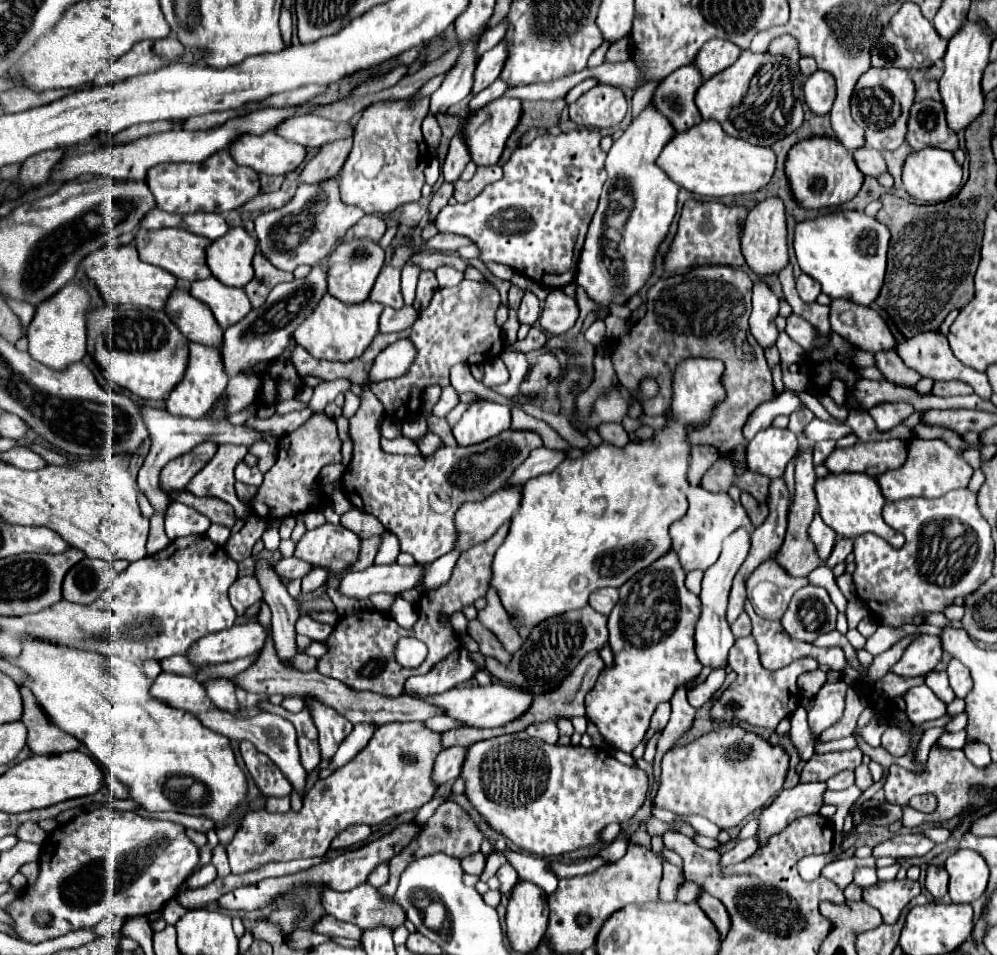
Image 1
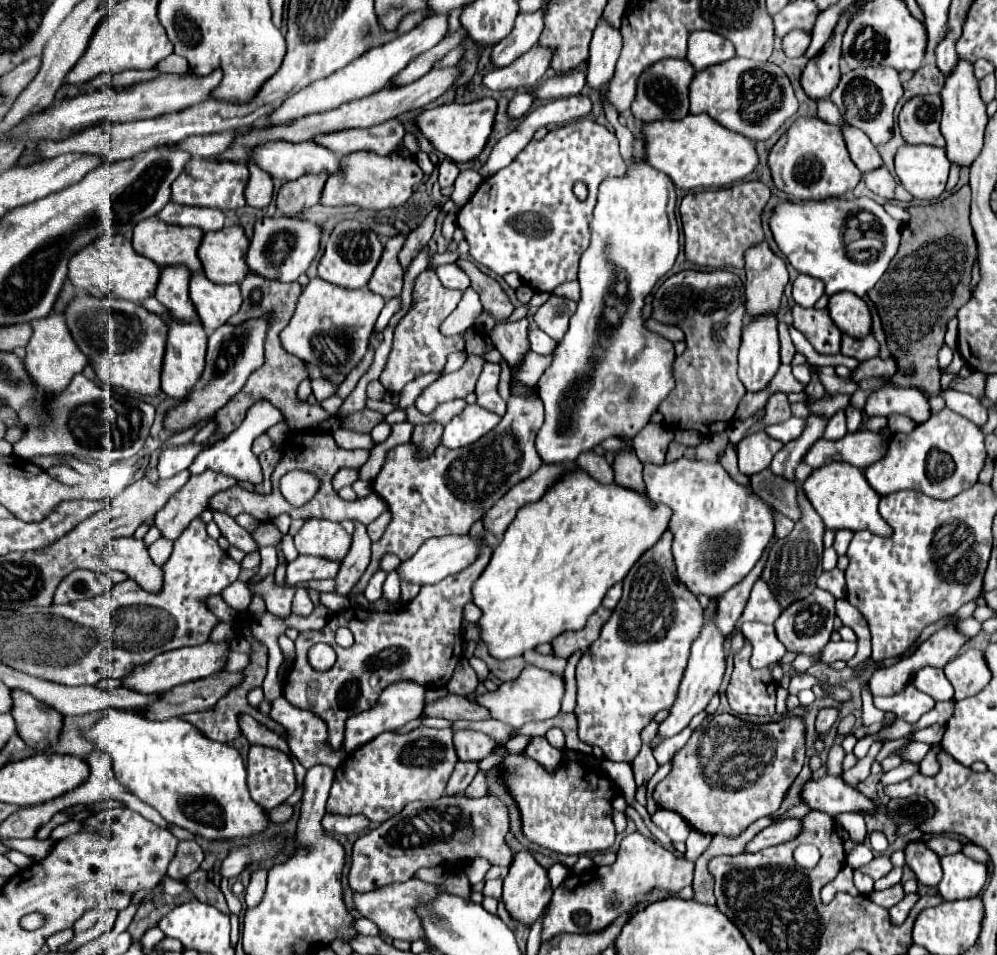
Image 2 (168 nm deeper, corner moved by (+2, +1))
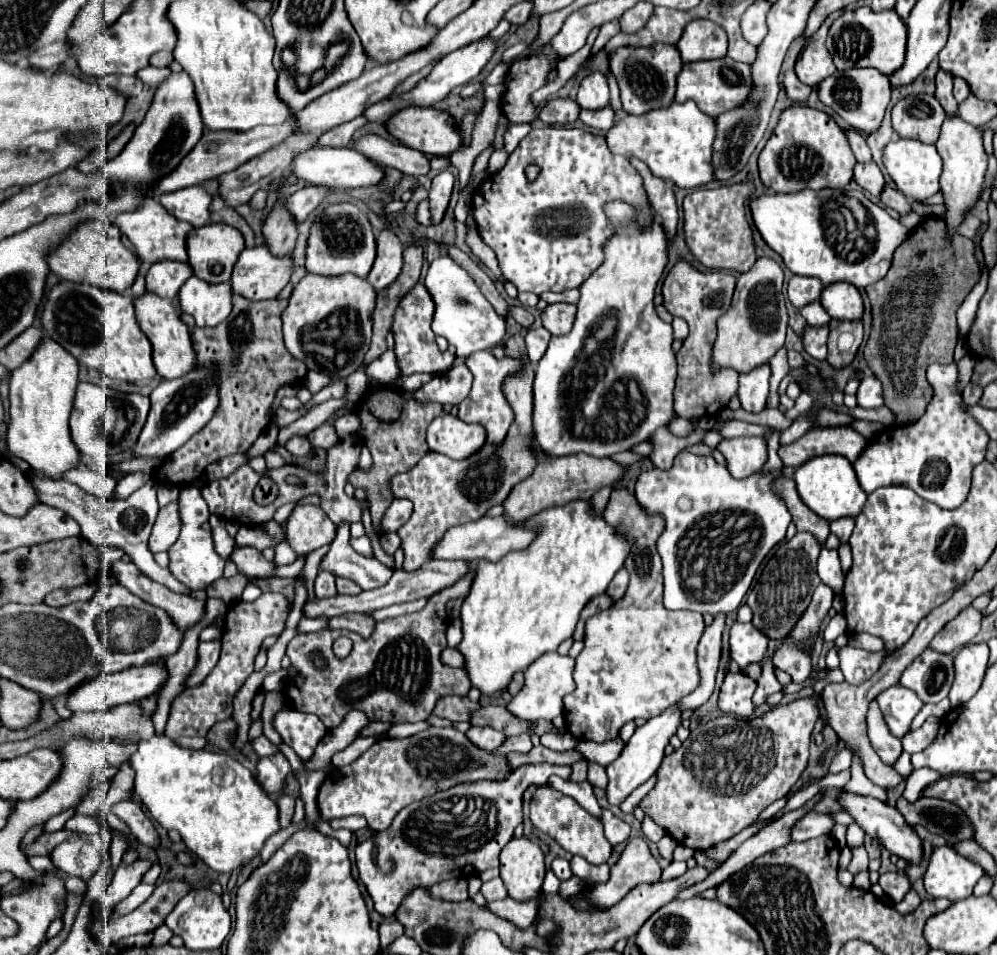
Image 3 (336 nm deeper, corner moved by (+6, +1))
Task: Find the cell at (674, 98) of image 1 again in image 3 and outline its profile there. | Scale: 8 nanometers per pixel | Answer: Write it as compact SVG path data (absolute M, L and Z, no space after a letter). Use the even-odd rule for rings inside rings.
M651 46L639 50L617 50L609 54L609 66L621 88L623 110L629 114L645 114L659 108L669 108L675 102L675 84L683 68L681 54L675 46Z

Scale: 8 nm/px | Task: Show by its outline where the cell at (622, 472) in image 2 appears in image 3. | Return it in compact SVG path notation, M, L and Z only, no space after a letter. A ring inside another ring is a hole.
M625 486L611 492L603 516L611 526L635 538L635 546L625 562L631 580L621 600L589 618L585 626L585 648L575 658L573 678L577 688L563 698L567 730L577 740L593 740L599 744L615 740L623 724L637 718L649 720L699 686L697 644L705 628L699 612L671 612L663 606L663 566L655 544L665 530L665 518L661 514L649 514Z

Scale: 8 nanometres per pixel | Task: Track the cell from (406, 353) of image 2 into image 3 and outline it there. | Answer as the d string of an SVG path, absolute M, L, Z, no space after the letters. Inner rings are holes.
M417 282L399 302L399 306L395 310L393 328L391 328L393 338L395 338L395 356L397 356L401 376L411 376L417 372L441 374L441 372L449 370L449 366L453 364L455 356L449 352L439 352L439 348L435 344L435 334L431 330L433 314L435 314L435 302L433 302L431 294L427 292L427 288L421 282Z

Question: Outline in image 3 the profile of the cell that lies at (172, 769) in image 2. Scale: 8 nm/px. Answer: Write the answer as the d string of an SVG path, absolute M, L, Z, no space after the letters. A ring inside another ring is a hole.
M153 734L149 740L123 740L121 744L137 746L129 764L135 770L135 794L141 798L143 806L165 830L177 830L185 846L211 870L233 872L237 866L249 864L263 848L263 842L279 830L277 804L267 794L261 794L253 782L253 774L225 752L189 750L165 734Z

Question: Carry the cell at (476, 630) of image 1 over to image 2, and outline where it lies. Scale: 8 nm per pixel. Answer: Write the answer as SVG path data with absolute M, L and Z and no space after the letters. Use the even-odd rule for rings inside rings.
M479 644L479 646L475 648L475 656L481 658L481 660L487 664L489 672L491 672L495 678L499 678L501 682L515 680L515 678L521 674L523 666L525 666L525 660L523 660L523 658L513 658L513 660L503 660L503 662L491 658L489 652L487 652L487 648L485 648L485 644Z

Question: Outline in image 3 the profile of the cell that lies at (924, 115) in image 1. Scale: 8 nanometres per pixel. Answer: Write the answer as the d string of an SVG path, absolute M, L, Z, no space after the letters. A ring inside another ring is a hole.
M911 94L893 106L893 128L901 138L935 144L939 128L945 120L945 110L931 94Z

